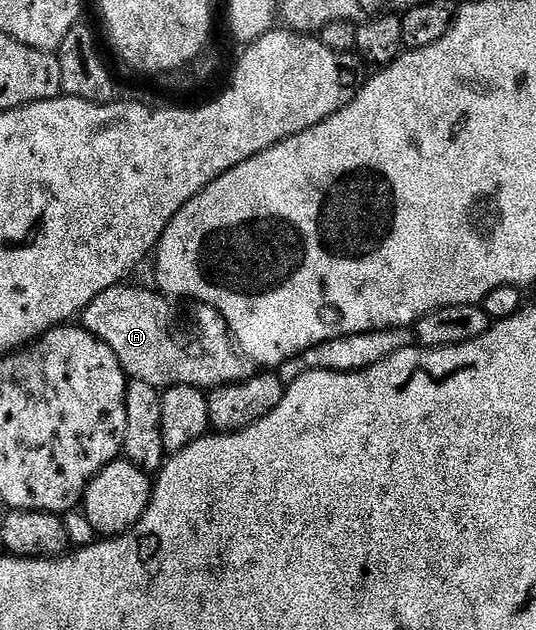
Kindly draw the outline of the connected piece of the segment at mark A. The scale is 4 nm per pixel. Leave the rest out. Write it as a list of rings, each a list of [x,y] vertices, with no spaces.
[[[129,282],[116,284],[103,290],[103,294],[90,302],[79,317],[92,336],[115,350],[115,358],[119,358],[129,380],[146,382],[159,390],[175,385],[212,390],[223,385],[241,384],[256,375],[256,365],[236,350],[229,325],[217,310],[193,302],[179,320],[171,306],[172,301],[151,290],[132,288]]]

